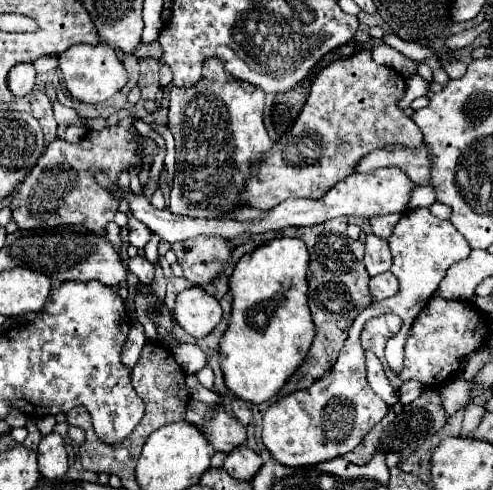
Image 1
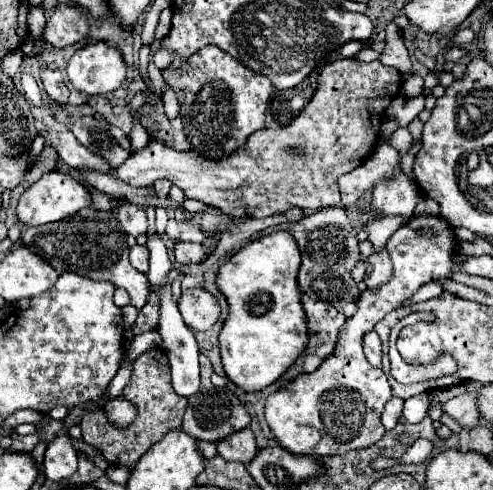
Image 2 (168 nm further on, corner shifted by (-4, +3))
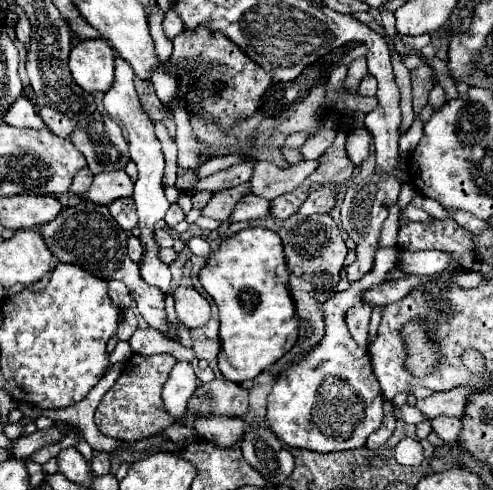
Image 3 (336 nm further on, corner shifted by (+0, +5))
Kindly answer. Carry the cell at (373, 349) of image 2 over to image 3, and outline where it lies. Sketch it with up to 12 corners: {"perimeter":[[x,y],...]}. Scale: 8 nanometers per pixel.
{"perimeter":[[360,304],[346,312],[354,340],[368,348],[372,306]]}

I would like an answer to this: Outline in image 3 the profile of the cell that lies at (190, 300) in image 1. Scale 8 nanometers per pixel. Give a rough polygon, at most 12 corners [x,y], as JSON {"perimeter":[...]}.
{"perimeter":[[176,286],[178,320],[188,328],[204,326],[210,304],[194,288]]}

